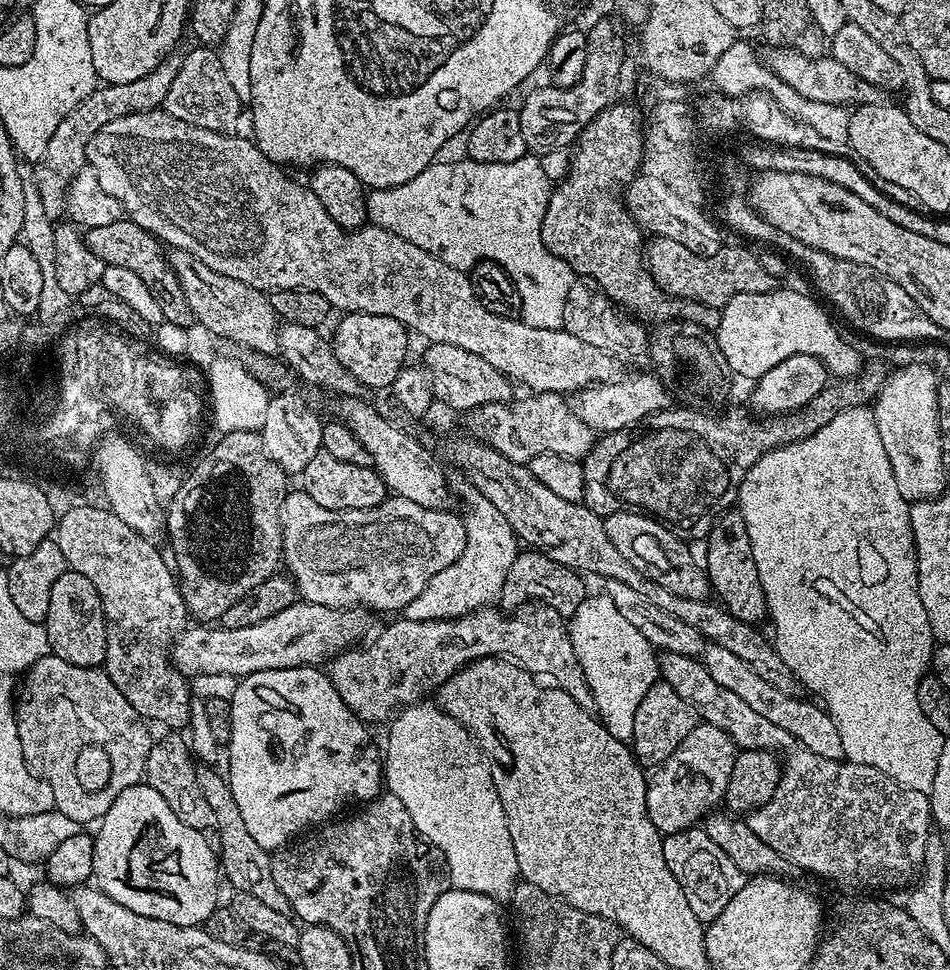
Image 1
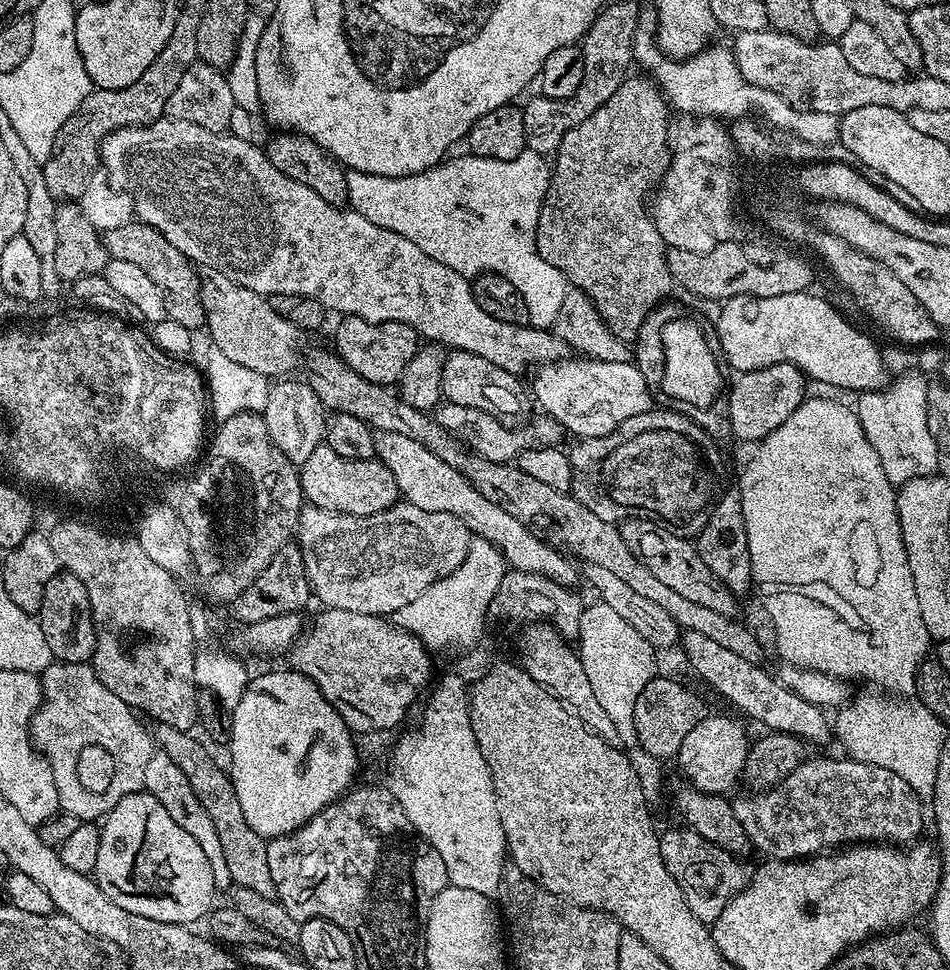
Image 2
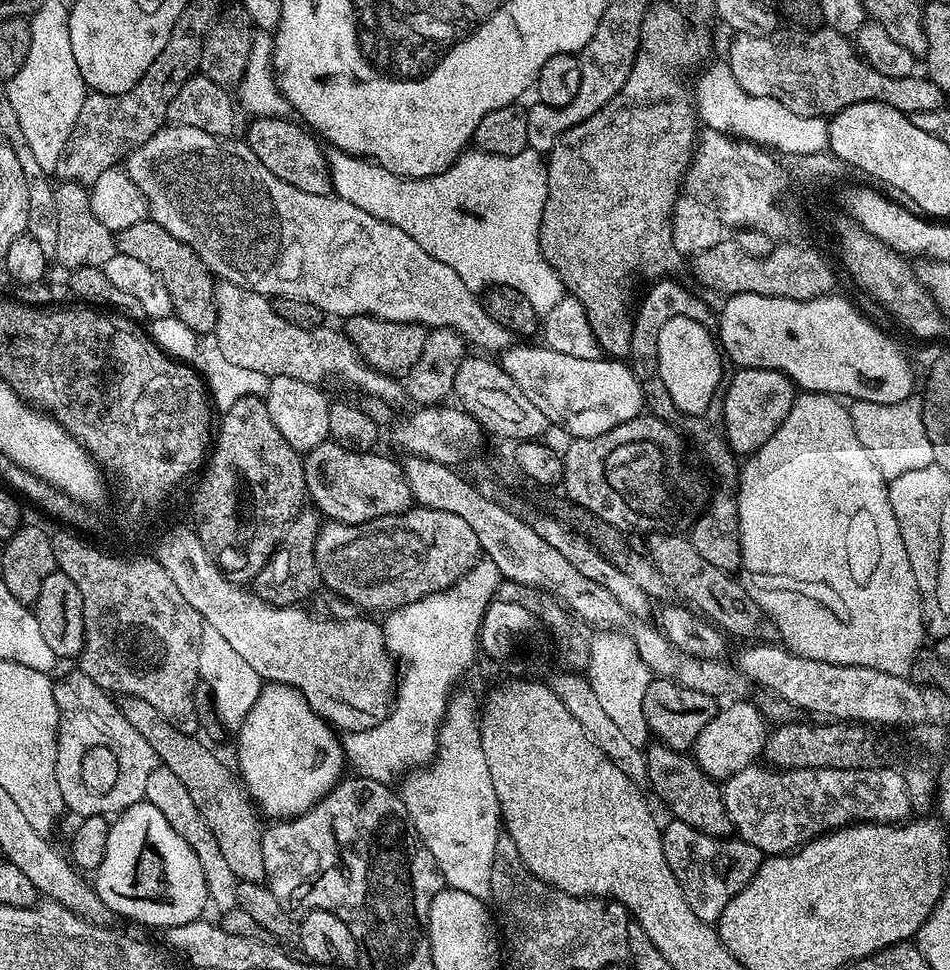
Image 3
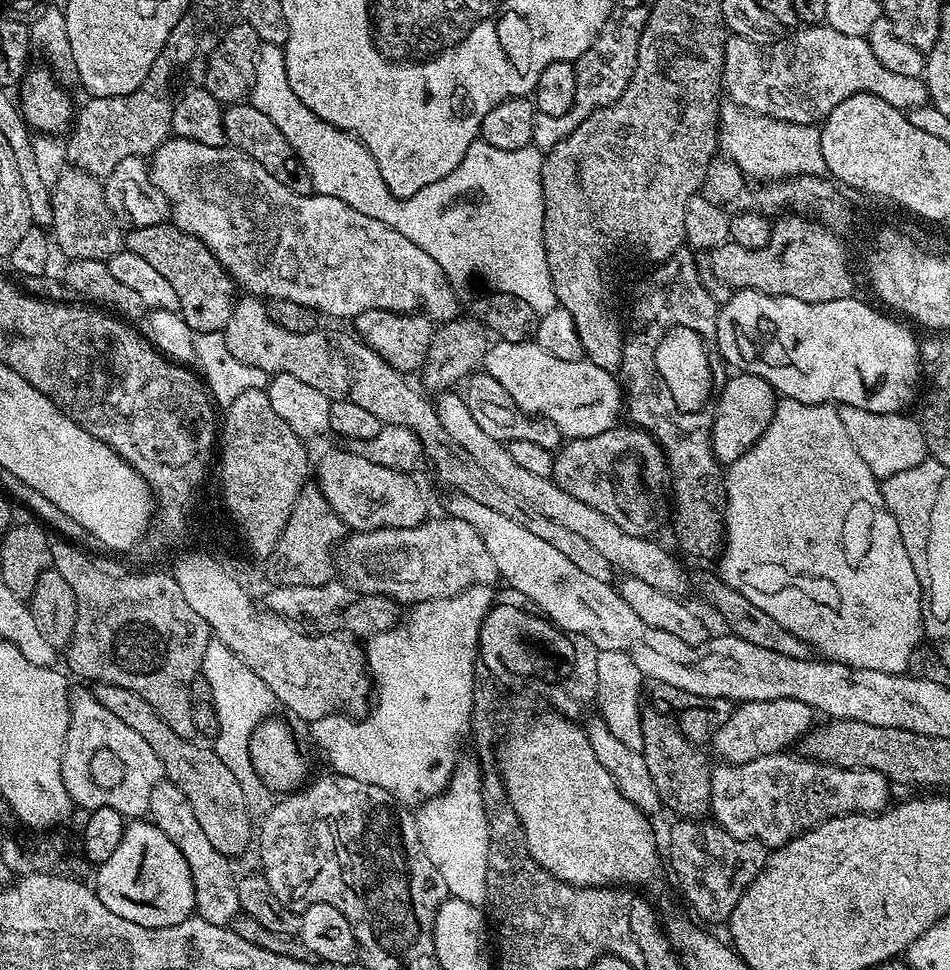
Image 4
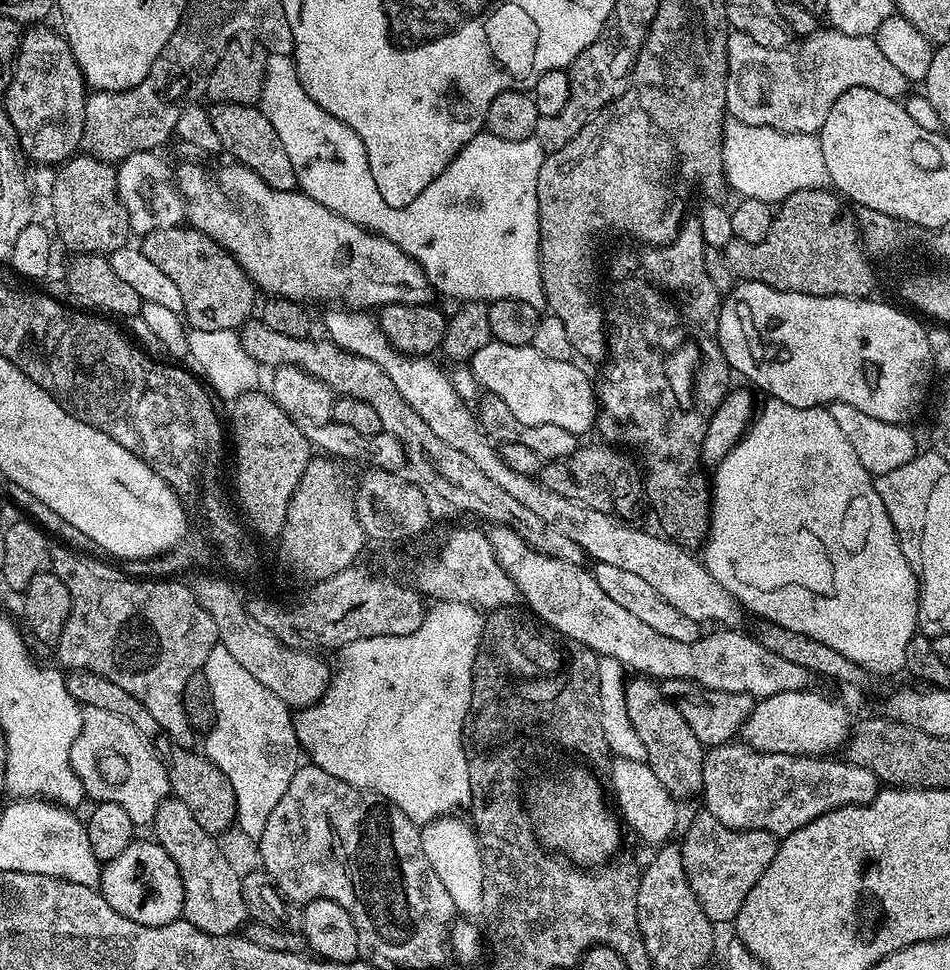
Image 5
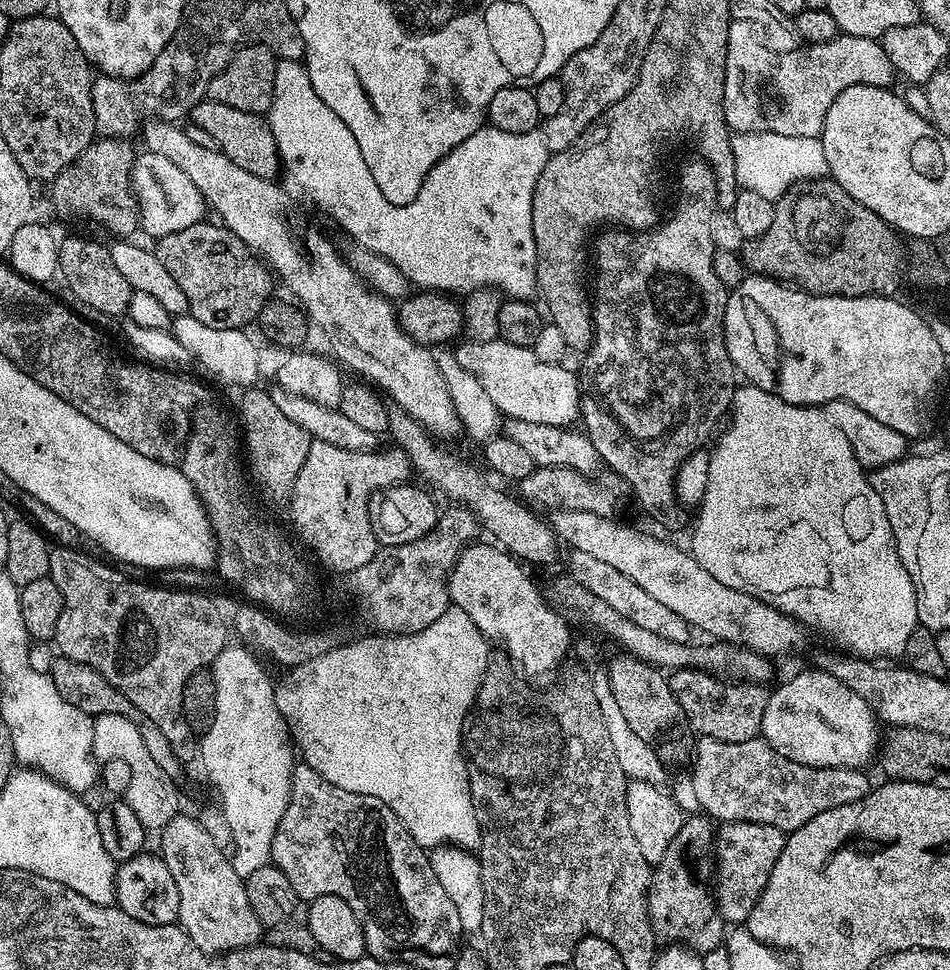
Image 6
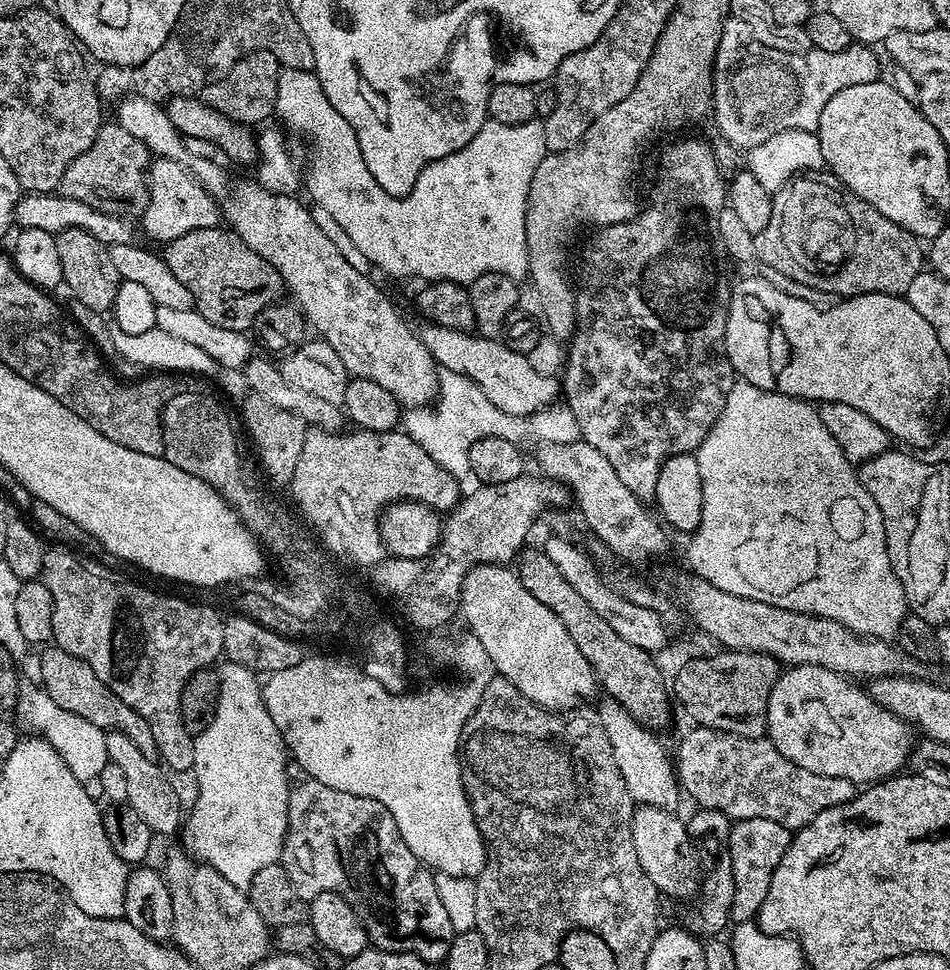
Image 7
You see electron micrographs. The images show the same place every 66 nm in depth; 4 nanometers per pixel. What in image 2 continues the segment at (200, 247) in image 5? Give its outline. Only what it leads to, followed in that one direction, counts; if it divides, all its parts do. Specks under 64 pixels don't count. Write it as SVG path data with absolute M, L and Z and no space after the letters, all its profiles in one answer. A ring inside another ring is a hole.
M133 222L103 233L103 238L111 259L131 262L134 266L138 266L154 281L154 286L158 286L158 290L162 290L168 319L193 330L205 327L197 269L192 261L187 260L177 248L170 246L170 242L166 242L166 238L162 238L162 234L158 230L154 230L154 226Z

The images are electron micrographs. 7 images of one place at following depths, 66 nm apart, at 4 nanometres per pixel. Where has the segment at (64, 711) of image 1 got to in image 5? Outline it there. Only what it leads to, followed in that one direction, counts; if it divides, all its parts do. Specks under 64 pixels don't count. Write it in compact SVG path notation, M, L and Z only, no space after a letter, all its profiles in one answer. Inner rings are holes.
M98 706L83 709L82 730L72 743L70 762L74 774L78 774L82 782L85 797L101 804L106 802L120 804L122 810L130 814L133 824L137 826L151 825L158 814L158 806L169 799L172 791L166 774L166 766L160 758L160 753L156 751L153 741L124 717L110 714L110 710L98 710ZM92 748L100 748L100 752L94 754L94 760L92 760ZM102 748L110 750L112 754L116 754L116 758L124 760L122 764L126 764L126 776L118 784L112 784L110 792L106 792L104 782L100 782L100 778L104 778Z

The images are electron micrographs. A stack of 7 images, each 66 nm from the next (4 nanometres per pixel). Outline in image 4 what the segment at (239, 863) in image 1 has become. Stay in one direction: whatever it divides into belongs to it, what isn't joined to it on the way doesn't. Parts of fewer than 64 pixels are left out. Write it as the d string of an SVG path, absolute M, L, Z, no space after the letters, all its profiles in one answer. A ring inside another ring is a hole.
M96 684L91 689L91 694L94 698L98 698L98 702L102 702L102 706L106 706L106 710L110 710L110 714L122 718L122 722L126 722L130 730L142 734L142 738L150 742L150 750L158 754L158 762L162 762L166 779L174 786L178 786L182 794L186 794L186 802L190 802L190 807L194 809L194 818L198 818L198 826L202 826L202 834L206 834L208 841L214 845L214 850L229 858L242 855L247 850L248 843L251 840L253 843L254 820L252 824L252 816L248 813L251 812L250 805L246 802L246 794L242 794L242 786L238 786L238 778L234 778L234 774L226 767L226 762L218 758L216 751L211 747L203 748L202 745L196 744L195 739L187 740L174 734L174 730L170 730L170 726L166 726L164 719L156 713L154 706L150 706L146 698L134 694L134 690L126 690L126 686Z

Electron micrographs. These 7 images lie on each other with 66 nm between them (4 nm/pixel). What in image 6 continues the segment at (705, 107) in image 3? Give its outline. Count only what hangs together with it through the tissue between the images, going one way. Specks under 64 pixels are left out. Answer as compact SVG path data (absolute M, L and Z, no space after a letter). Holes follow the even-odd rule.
M741 132L733 135L732 150L737 185L743 190L754 190L773 202L803 181L823 180L828 176L826 150L822 150L819 136L790 138L790 134Z

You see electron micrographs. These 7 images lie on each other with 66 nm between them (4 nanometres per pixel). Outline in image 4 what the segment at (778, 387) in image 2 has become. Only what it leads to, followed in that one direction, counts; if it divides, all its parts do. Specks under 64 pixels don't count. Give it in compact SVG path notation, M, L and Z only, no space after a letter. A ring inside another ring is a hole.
M741 372L734 375L736 376L731 375L725 381L723 390L716 400L716 407L713 409L715 416L711 430L712 449L716 459L724 464L737 461L745 450L756 444L773 420L778 403L778 394L765 379Z

